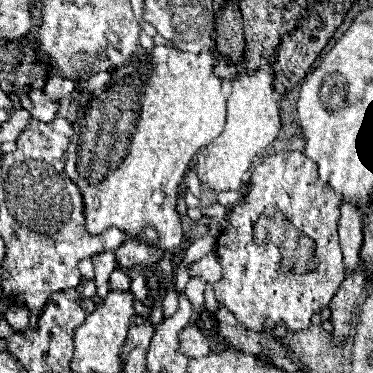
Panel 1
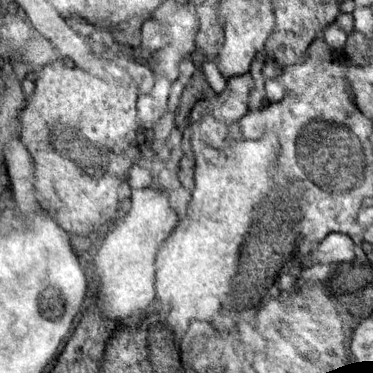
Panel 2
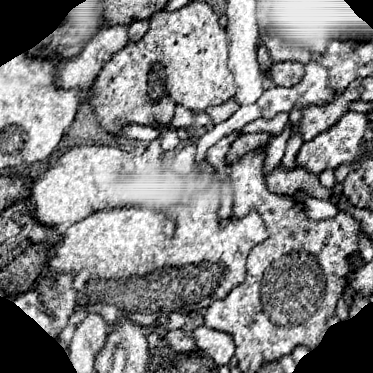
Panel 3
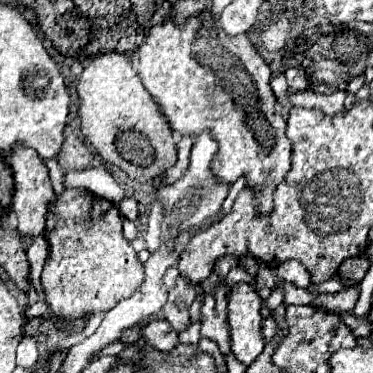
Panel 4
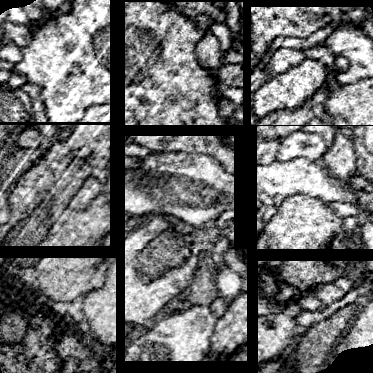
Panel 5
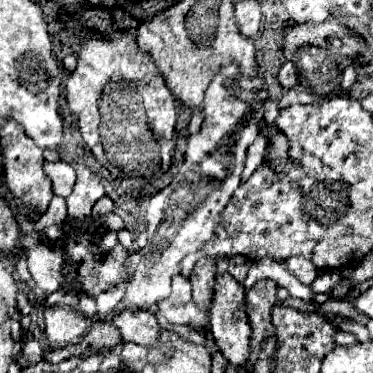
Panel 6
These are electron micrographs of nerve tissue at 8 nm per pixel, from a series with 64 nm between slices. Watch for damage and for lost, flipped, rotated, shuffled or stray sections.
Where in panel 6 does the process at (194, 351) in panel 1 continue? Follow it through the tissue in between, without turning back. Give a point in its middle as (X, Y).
(135, 327)

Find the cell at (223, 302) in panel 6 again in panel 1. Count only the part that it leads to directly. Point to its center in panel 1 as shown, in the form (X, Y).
(97, 342)

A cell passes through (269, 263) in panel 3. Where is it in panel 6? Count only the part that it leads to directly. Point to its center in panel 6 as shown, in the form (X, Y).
(340, 192)

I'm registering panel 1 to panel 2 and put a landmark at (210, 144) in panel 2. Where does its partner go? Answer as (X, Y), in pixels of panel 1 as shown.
(156, 225)

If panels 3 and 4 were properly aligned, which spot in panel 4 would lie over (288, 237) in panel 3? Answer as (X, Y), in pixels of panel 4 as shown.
(292, 231)

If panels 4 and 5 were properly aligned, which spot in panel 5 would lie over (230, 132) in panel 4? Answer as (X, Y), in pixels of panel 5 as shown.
(104, 168)

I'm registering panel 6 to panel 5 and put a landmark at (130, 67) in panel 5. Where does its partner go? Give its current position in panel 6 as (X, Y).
(317, 194)

